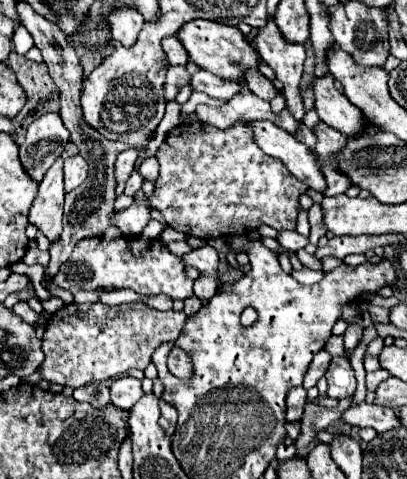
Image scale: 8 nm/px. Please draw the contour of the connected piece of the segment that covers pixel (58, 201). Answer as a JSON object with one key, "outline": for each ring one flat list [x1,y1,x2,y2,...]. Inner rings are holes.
{"outline":[[58,158,44,180,40,182,38,196,30,208,30,224,36,226,50,242,56,242,62,232,62,206,64,206,64,178,62,178,64,160]]}

